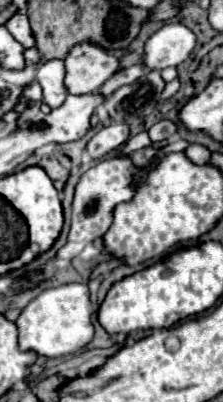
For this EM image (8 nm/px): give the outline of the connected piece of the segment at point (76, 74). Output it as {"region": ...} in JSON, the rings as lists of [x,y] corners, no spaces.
{"region":[[[90,45],[74,47],[66,57],[66,63],[66,87],[70,93],[92,93],[122,69],[118,57]]]}

